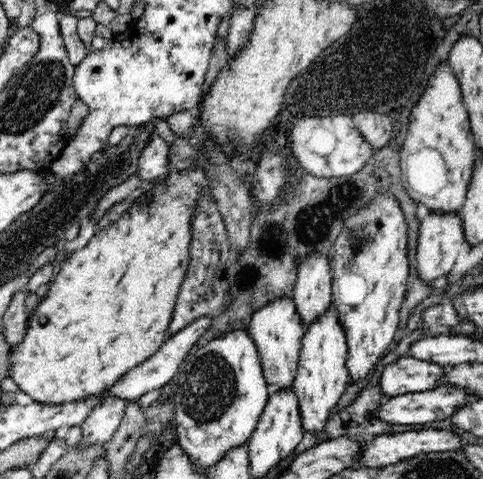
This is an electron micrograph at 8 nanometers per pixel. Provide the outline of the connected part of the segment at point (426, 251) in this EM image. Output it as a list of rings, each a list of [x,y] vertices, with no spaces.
[[[460,212],[448,213],[430,213],[419,228],[416,240],[416,271],[420,280],[424,280],[426,284],[448,274],[454,266],[456,256],[460,254],[460,246],[464,244],[464,231],[462,231],[462,223],[460,220]]]

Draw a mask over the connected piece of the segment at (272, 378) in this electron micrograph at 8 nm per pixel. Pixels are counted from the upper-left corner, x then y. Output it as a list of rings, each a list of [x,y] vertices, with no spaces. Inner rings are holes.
[[[283,296],[259,308],[251,316],[247,332],[257,348],[262,375],[271,391],[282,392],[282,390],[290,389],[298,372],[299,355],[305,336],[302,319],[296,311],[292,298]]]

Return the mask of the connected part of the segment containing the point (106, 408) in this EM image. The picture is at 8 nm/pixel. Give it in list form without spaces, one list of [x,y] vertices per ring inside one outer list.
[[[114,395],[107,397],[98,407],[90,410],[86,420],[80,425],[83,437],[81,446],[105,444],[113,439],[122,422],[128,402]]]

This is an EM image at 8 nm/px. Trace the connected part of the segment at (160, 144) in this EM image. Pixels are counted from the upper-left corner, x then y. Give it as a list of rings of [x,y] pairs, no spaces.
[[[154,136],[139,156],[137,174],[148,181],[165,181],[171,173],[170,151],[168,143]]]

